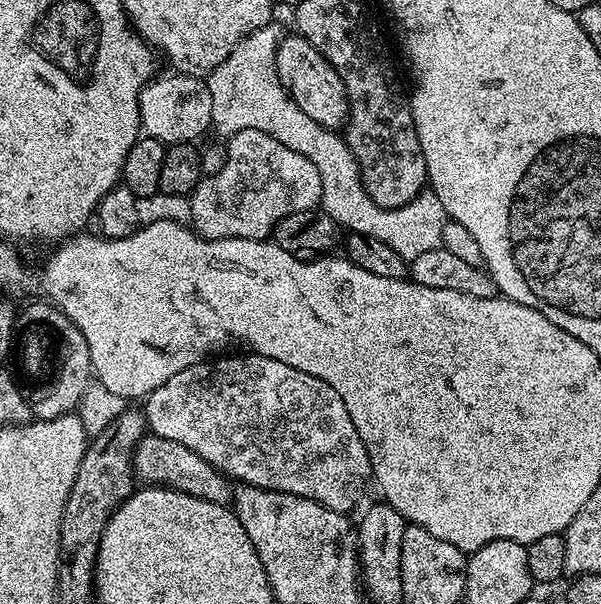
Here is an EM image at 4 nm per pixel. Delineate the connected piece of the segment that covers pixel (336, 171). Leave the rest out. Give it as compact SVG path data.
M274 23L266 24L263 28L258 28L255 32L248 34L234 49L227 55L225 60L217 65L206 77L206 84L209 94L212 95L212 106L215 110L221 108L243 108L242 123L248 128L256 128L281 142L281 146L289 146L289 150L297 150L317 166L317 174L321 174L321 186L323 196L321 199L322 211L328 212L335 220L336 224L342 226L347 232L360 232L369 238L377 238L393 250L404 260L410 262L417 258L417 254L425 254L425 250L433 250L441 245L441 226L449 219L447 211L441 206L441 198L430 190L420 192L415 200L410 200L405 206L400 208L382 208L369 198L365 190L363 180L359 177L359 167L357 166L353 154L347 149L344 137L336 134L328 128L322 128L309 114L305 114L291 101L291 96L283 88L279 81L278 74L275 73L275 46L281 39L281 32L275 29Z

